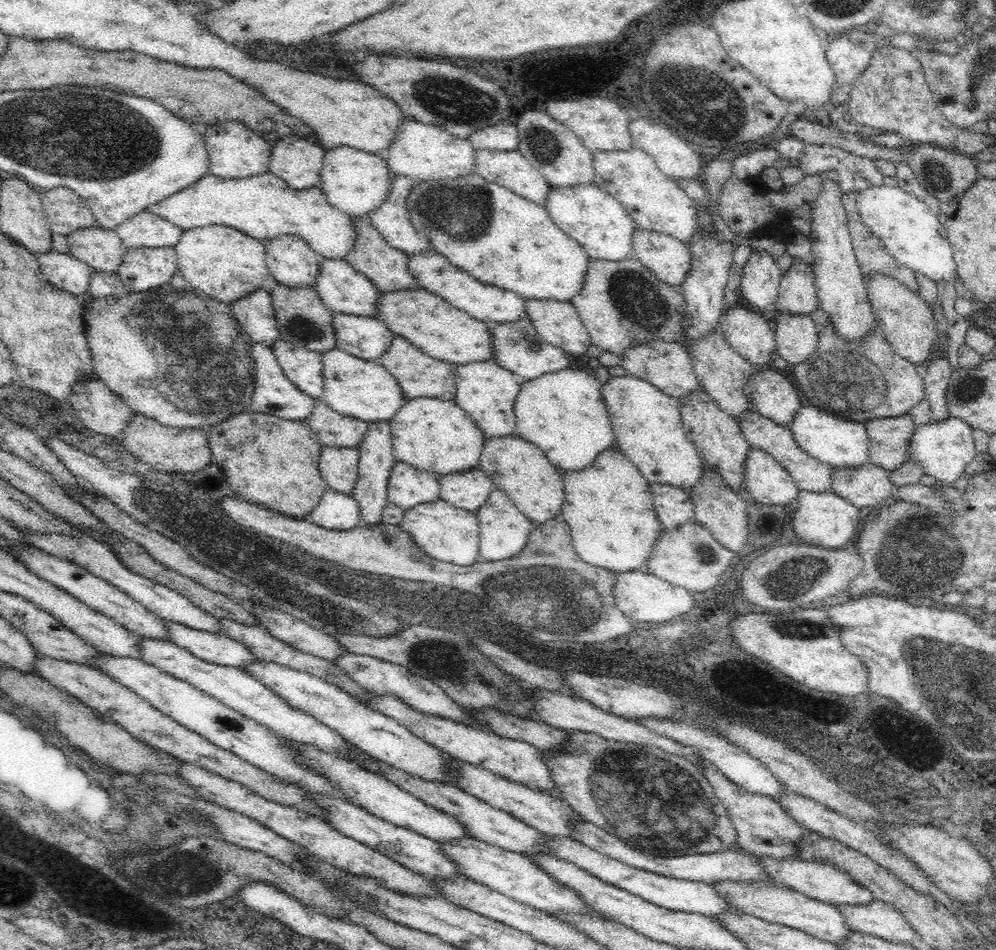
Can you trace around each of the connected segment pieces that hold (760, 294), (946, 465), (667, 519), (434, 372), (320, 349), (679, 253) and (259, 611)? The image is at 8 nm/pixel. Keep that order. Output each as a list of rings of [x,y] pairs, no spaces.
[[[756,251],[743,266],[740,294],[745,302],[770,312],[779,293],[782,274],[778,265],[765,251]]]
[[[952,416],[940,424],[922,424],[916,428],[910,440],[908,462],[912,460],[924,466],[926,475],[934,476],[938,483],[956,482],[965,476],[964,470],[978,455],[972,430],[968,422]]]
[[[651,484],[651,493],[656,515],[665,530],[694,521],[694,503],[689,493],[666,484]]]
[[[396,336],[392,340],[390,349],[380,359],[379,364],[386,367],[388,372],[398,380],[404,396],[409,400],[422,398],[437,398],[440,400],[452,400],[456,398],[456,373],[450,363],[427,356],[419,350],[410,340],[402,336]]]
[[[279,284],[270,295],[279,321],[281,340],[322,354],[337,348],[333,312],[324,304],[314,287],[288,288]]]
[[[637,229],[632,257],[648,266],[664,283],[679,287],[692,268],[692,251],[685,242],[660,232]]]
[[[264,604],[260,606],[254,606],[252,614],[259,621],[259,625],[268,630],[274,638],[281,640],[282,642],[305,652],[306,654],[312,654],[312,656],[319,656],[321,659],[329,660],[330,662],[336,662],[342,654],[345,654],[346,650],[343,648],[338,639],[333,635],[329,635],[326,632],[322,632],[318,628],[312,628],[308,626],[304,621],[298,620],[294,616],[289,616],[287,612],[276,610],[275,608],[268,607]]]

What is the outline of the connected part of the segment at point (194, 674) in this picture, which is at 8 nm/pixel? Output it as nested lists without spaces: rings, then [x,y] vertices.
[[[140,636],[140,643],[142,643],[142,660],[144,662],[154,665],[162,672],[171,674],[180,680],[185,680],[194,688],[209,694],[212,698],[233,708],[246,718],[255,720],[258,724],[273,730],[282,738],[292,740],[295,744],[313,746],[320,752],[327,752],[350,762],[352,762],[352,756],[356,756],[354,749],[352,749],[356,746],[338,734],[338,731],[324,725],[320,720],[315,719],[312,714],[292,707],[284,698],[272,691],[272,688],[267,687],[256,676],[252,675],[250,671],[198,660],[195,656],[192,656],[192,653],[172,642],[162,642],[161,640],[152,640]]]

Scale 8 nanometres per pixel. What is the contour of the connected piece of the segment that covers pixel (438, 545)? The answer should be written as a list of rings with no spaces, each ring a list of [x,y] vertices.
[[[445,500],[419,504],[404,512],[400,527],[426,556],[456,566],[472,566],[479,555],[479,522],[476,513],[456,508]]]

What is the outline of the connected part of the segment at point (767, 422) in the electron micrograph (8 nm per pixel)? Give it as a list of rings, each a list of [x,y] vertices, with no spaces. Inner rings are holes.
[[[746,412],[743,420],[739,423],[740,430],[744,434],[745,439],[753,448],[758,448],[768,452],[775,460],[780,462],[783,468],[786,468],[792,479],[796,481],[800,490],[806,492],[833,492],[832,490],[832,467],[828,464],[823,464],[809,456],[809,452],[800,448],[796,443],[792,431],[788,427],[780,426],[777,422],[762,416],[756,412]]]

